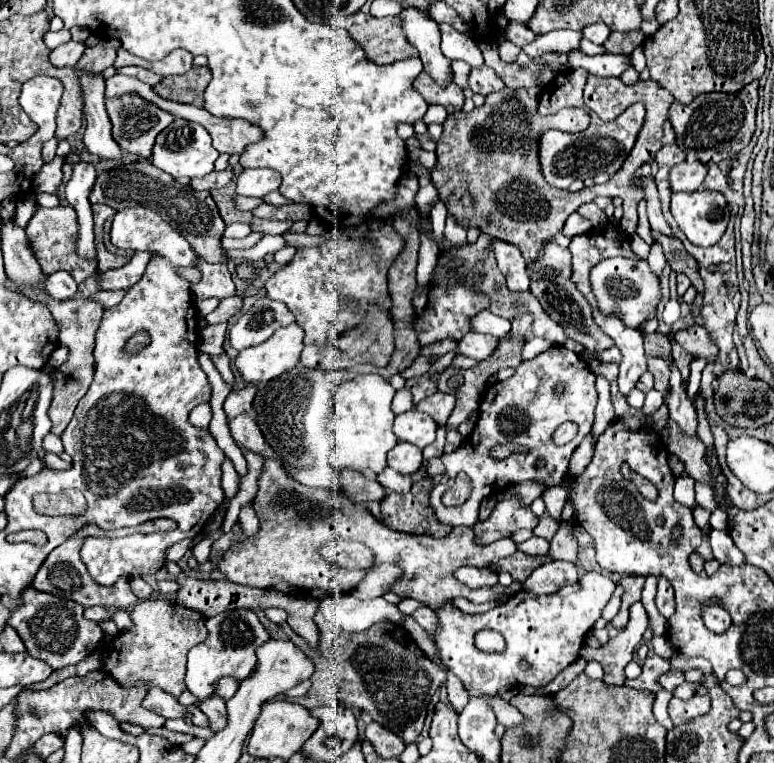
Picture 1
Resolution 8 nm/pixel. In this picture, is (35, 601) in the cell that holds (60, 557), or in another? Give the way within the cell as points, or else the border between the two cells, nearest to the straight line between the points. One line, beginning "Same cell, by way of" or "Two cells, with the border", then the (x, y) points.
Two cells, with the border (31, 586), (36, 591), (50, 593), (50, 595), (55, 595), (62, 599), (77, 601), (78, 603), (81, 603), (85, 608)

